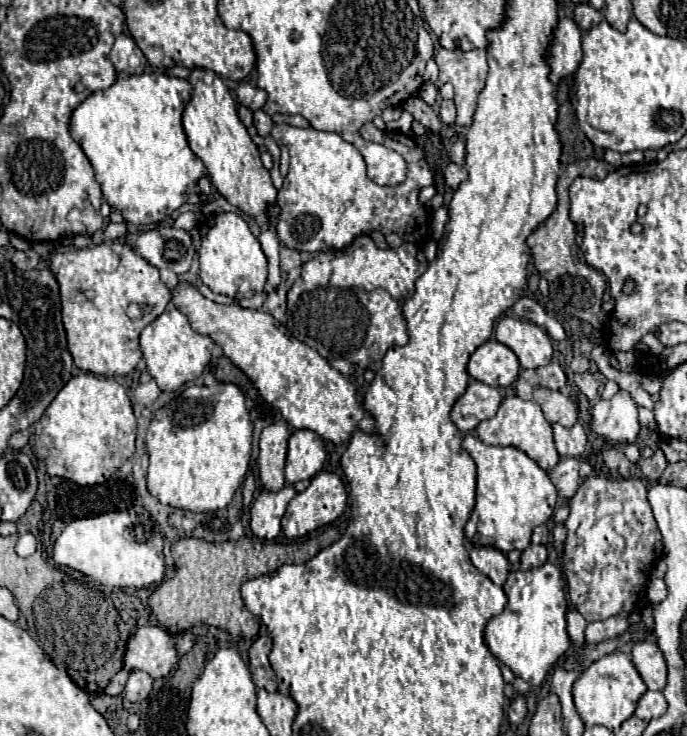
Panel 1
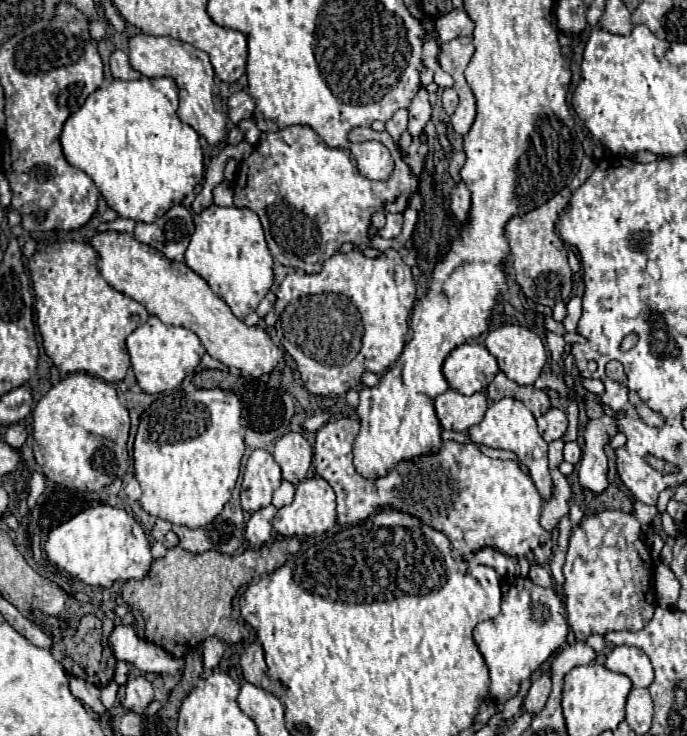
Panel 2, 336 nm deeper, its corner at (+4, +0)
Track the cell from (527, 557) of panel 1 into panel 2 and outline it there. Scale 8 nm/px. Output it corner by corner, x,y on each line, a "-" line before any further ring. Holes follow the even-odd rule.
547,541
546,543
539,545
534,551
534,561
540,565
544,565
553,554
553,543

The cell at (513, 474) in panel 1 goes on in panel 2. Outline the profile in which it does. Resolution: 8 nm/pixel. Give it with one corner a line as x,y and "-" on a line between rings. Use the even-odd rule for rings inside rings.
332,419
324,427
316,431
316,443
314,443
314,467
320,477
324,477
336,497
338,497
338,523
340,525
354,525
358,521
368,519
378,509
394,509
412,517
418,517
422,523
426,523
432,529
438,529
444,533
444,527
460,529
462,537
458,539
464,553
478,551
482,547
496,547
506,555
512,557
524,557
538,545
550,541
550,531
546,531
540,525
540,513
542,513
542,497
534,485
534,481
518,467
514,461
502,461
502,459
490,459
486,457
474,443
456,443
456,441
442,441
438,453
418,455
408,461
396,463
388,475
378,479
364,479
352,463
352,443
360,431
358,419

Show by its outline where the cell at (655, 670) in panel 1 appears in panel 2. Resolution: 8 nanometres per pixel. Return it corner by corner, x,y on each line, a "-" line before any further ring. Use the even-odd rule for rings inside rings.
614,647
604,665
614,673
626,675
634,687
648,687
654,681
652,663
638,647

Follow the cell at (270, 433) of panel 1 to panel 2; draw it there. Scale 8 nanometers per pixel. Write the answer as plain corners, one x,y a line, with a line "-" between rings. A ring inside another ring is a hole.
256,449
246,463
240,501
244,511
258,511
272,501
272,493
280,487
282,475
272,453
266,449

